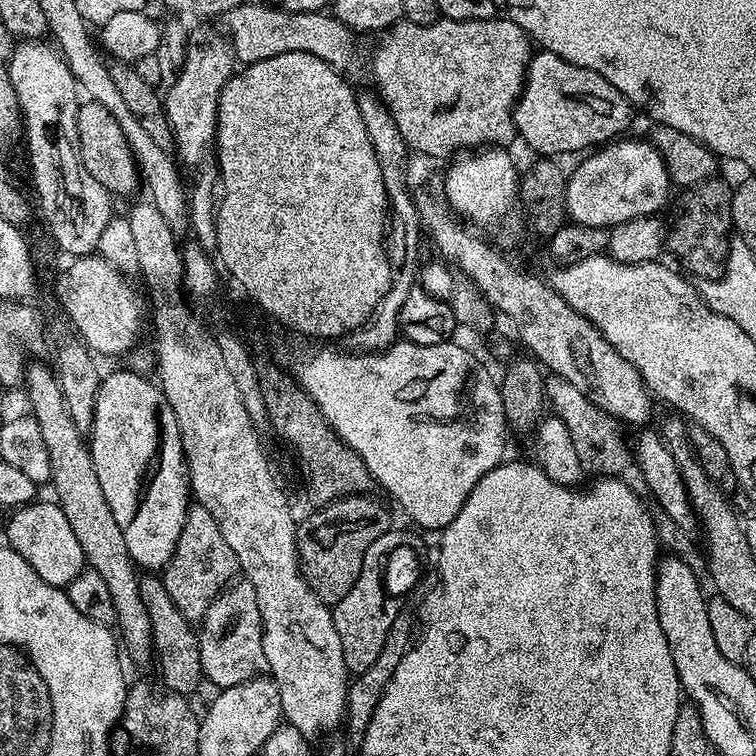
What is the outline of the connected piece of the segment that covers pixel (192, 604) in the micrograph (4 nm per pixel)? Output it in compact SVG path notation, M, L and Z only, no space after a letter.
M193 503L186 514L178 546L174 546L170 562L162 569L166 592L170 594L170 598L174 598L174 606L178 606L185 620L203 621L212 603L237 576L238 565L234 550L230 550L226 538L222 538L222 530L218 522L214 522L214 514L210 514L210 510L206 510L201 504Z

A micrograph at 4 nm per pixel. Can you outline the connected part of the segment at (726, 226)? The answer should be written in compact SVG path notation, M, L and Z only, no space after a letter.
M713 178L713 179L708 180L704 184L699 184L699 186L697 188L687 189L687 191L685 191L683 193L683 195L681 195L684 197L682 197L680 200L680 209L677 210L676 217L673 218L672 224L671 224L671 220L670 220L670 227L667 229L667 232L666 232L667 247L670 249L670 252L671 252L671 248L672 248L673 254L676 255L678 259L680 259L681 265L679 264L679 267L681 269L683 269L683 271L685 273L693 272L693 274L688 273L688 274L691 274L693 277L701 276L701 278L702 278L701 281L704 281L704 282L707 282L710 280L717 280L717 278L724 275L724 263L726 263L728 261L728 250L730 247L730 237L733 235L733 232L734 232L734 229L732 227L732 190L733 190L733 185L731 183L727 184L726 181L720 180L720 179L721 178Z

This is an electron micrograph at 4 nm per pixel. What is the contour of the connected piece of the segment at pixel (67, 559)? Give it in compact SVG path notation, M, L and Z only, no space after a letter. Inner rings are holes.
M33 502L25 504L23 508L15 509L8 520L8 540L7 547L13 548L46 582L55 588L67 589L68 583L83 572L86 567L86 561L82 554L82 545L78 542L78 537L74 535L73 528L70 527L70 521L66 519L66 514L62 514L59 504L49 502L49 504L40 504Z

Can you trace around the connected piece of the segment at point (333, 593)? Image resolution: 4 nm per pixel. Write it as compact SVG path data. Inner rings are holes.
M301 519L299 524L302 530L296 530L296 556L300 560L300 570L304 580L314 590L321 601L329 606L334 606L342 597L350 592L350 588L357 581L361 573L362 558L366 558L366 550L378 542L377 536L368 536L368 528L356 524L340 524L332 528L336 532L326 532L326 528L306 530L308 524Z

